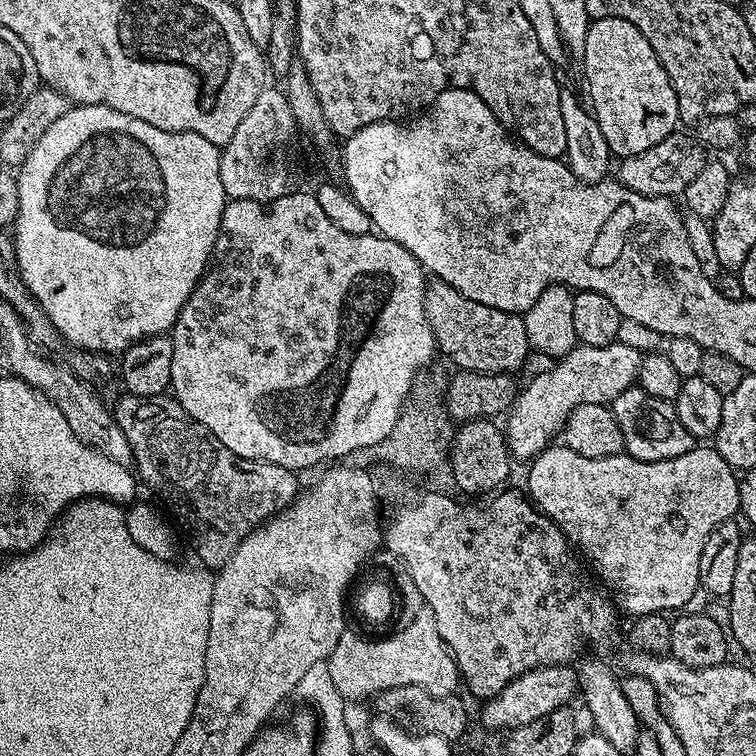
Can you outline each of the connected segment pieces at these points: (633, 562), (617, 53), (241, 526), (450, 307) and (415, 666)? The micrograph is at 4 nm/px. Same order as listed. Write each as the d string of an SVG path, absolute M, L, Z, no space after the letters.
M549 446L544 451L539 452L537 456L533 456L527 468L528 489L526 492L532 503L564 531L569 541L585 557L588 555L592 559L592 564L596 567L597 572L595 575L597 577L600 575L604 579L605 585L603 584L603 587L614 597L617 609L621 613L629 612L629 617L632 618L645 616L651 612L668 614L671 613L671 608L683 609L694 589L694 573L699 569L702 546L706 546L706 538L710 538L714 526L733 519L740 511L740 482L737 473L724 461L722 454L718 454L715 447L712 446L693 446L686 454L678 454L678 458L659 460L658 462L646 462L627 454L611 456L610 458L582 458L582 454L574 454L574 450L569 448Z
M613 16L592 20L586 34L586 54L582 67L584 80L588 83L587 103L613 157L642 154L642 150L658 146L662 138L677 131L680 111L674 86L662 62L658 62L654 46L642 38L642 30L638 30L634 22Z
M171 395L121 397L114 404L114 415L126 442L130 442L135 475L154 491L168 496L169 506L188 527L192 548L201 560L197 561L205 569L221 568L259 524L296 499L297 473L293 469L242 458L234 450L226 450Z
M435 278L427 281L424 290L424 305L426 306L426 318L430 322L430 328L436 339L439 355L445 356L450 363L456 364L457 369L465 372L506 372L515 373L515 368L524 364L524 359L530 355L526 326L523 315L498 310L494 306L486 306L482 302L474 302L474 298L466 298L454 286L450 286L445 280Z
M423 607L418 614L403 625L401 632L388 636L385 640L363 640L358 633L345 630L338 638L334 650L328 655L330 678L348 702L360 700L363 696L369 698L388 691L394 687L418 686L425 688L431 696L451 696L461 687L460 671L456 668L456 659L452 657L444 639L438 634L438 622L434 622L434 614Z

